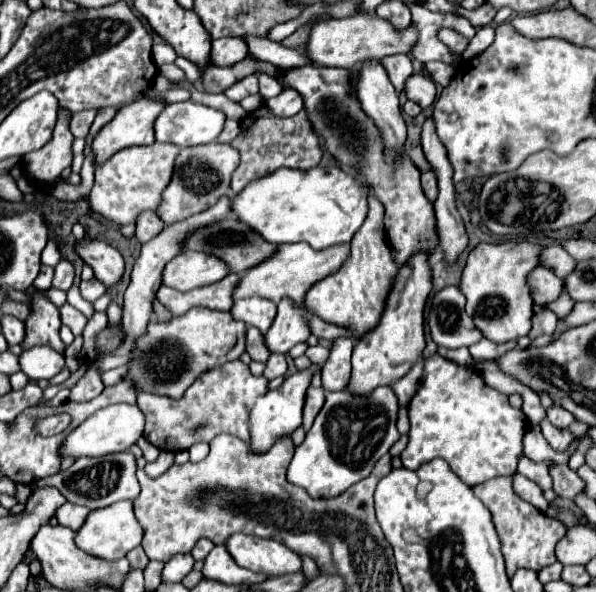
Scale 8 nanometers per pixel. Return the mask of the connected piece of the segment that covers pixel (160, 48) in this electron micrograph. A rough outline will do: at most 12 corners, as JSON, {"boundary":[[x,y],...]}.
{"boundary":[[155,44],[153,60],[157,66],[175,62],[171,44]]}

